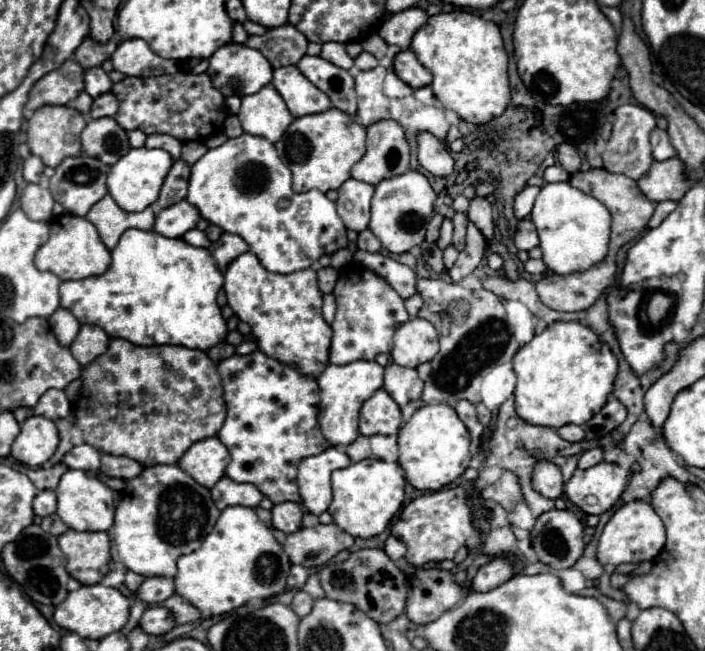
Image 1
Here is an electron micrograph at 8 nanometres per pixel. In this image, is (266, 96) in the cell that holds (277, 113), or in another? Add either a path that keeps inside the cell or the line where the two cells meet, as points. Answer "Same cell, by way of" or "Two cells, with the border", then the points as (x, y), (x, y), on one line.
Same cell, by way of (270, 110)

